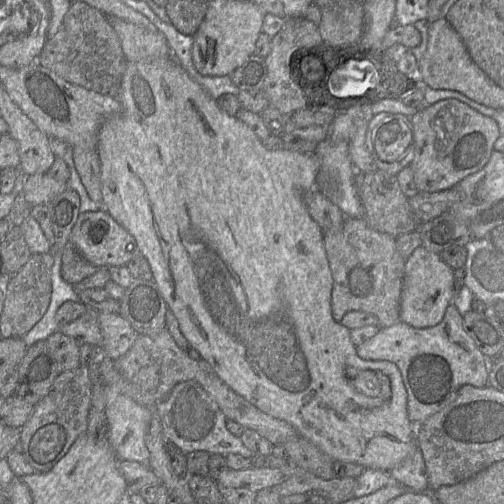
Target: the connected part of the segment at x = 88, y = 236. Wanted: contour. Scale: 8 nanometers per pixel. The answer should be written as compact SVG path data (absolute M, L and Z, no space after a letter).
M105 209L80 213L70 234L72 245L81 256L99 269L127 264L139 253L135 238Z

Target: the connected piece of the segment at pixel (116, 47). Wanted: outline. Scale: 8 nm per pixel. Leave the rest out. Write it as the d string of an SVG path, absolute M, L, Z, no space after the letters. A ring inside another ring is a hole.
M72 2L58 32L46 41L36 62L67 82L110 97L118 97L128 63L110 18L84 2Z

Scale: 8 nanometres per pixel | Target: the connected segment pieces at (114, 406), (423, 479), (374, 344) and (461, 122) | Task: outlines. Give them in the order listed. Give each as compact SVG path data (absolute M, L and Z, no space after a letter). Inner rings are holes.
M106 385L106 414L108 418L108 441L119 461L137 461L149 466L150 452L145 444L153 412L122 394L116 386Z
M418 444L417 450L411 457L387 473L409 491L425 492L428 490L426 467Z
M452 303L446 308L441 322L435 326L415 328L399 321L389 327L381 327L372 338L358 345L356 351L358 356L364 360L386 360L393 362L398 367L407 391L408 418L414 425L423 423L430 416L452 403L462 386L472 385L482 388L488 385L489 360L464 330L463 318Z
M444 99L419 109L410 118L414 158L410 163L419 192L439 192L454 187L462 179L481 170L499 138L497 122L457 99Z

